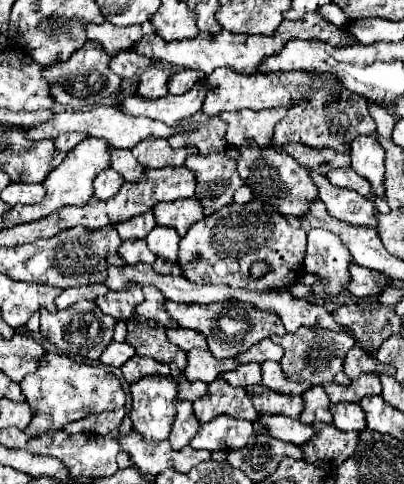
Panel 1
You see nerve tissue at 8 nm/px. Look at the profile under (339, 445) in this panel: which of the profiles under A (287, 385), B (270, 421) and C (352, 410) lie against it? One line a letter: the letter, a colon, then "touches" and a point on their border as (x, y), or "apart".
A: apart
B: touches (310, 439)
C: touches (343, 430)

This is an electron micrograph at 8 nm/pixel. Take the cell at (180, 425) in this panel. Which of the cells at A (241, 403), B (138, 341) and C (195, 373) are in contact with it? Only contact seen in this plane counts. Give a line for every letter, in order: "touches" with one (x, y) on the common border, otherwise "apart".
A: touches (195, 414)
B: apart
C: apart

